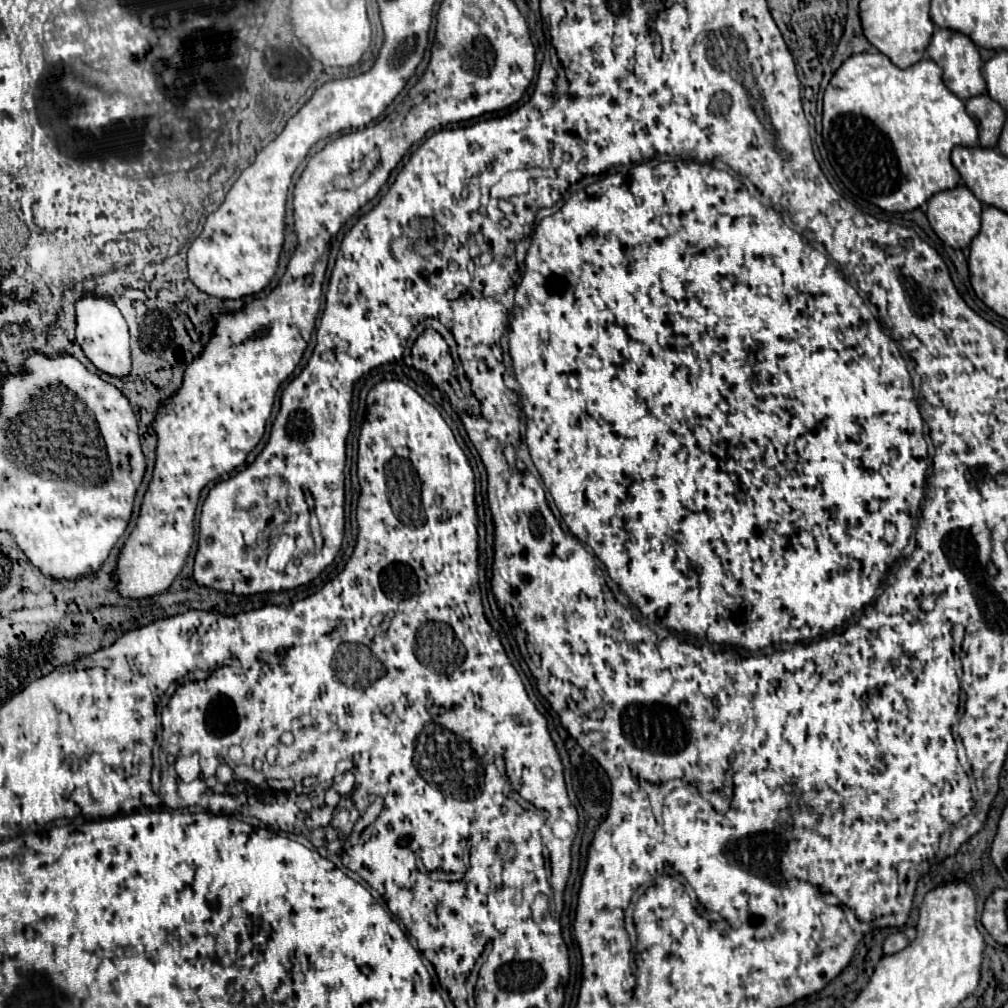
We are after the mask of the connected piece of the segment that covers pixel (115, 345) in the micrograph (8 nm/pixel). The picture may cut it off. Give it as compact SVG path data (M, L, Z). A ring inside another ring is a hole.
M83 297L75 305L77 309L77 343L81 345L87 359L101 371L113 377L127 377L131 373L131 349L129 349L129 331L123 315L109 299Z

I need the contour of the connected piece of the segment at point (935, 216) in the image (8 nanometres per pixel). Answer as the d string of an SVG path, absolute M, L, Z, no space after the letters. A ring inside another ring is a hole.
M965 185L935 193L927 201L927 219L933 231L953 249L969 247L981 229L981 211L983 205Z

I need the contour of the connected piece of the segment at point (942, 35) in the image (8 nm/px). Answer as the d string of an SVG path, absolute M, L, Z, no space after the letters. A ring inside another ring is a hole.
M939 29L933 33L933 39L927 47L927 55L937 63L941 65L943 69L943 81L945 81L945 87L949 91L953 91L957 97L961 97L963 101L967 101L969 97L977 97L977 95L983 95L987 93L985 89L985 79L981 75L981 57L979 57L979 51L977 47L973 45L973 41L969 37L965 37L963 33L957 33L957 31L949 31L949 29Z

